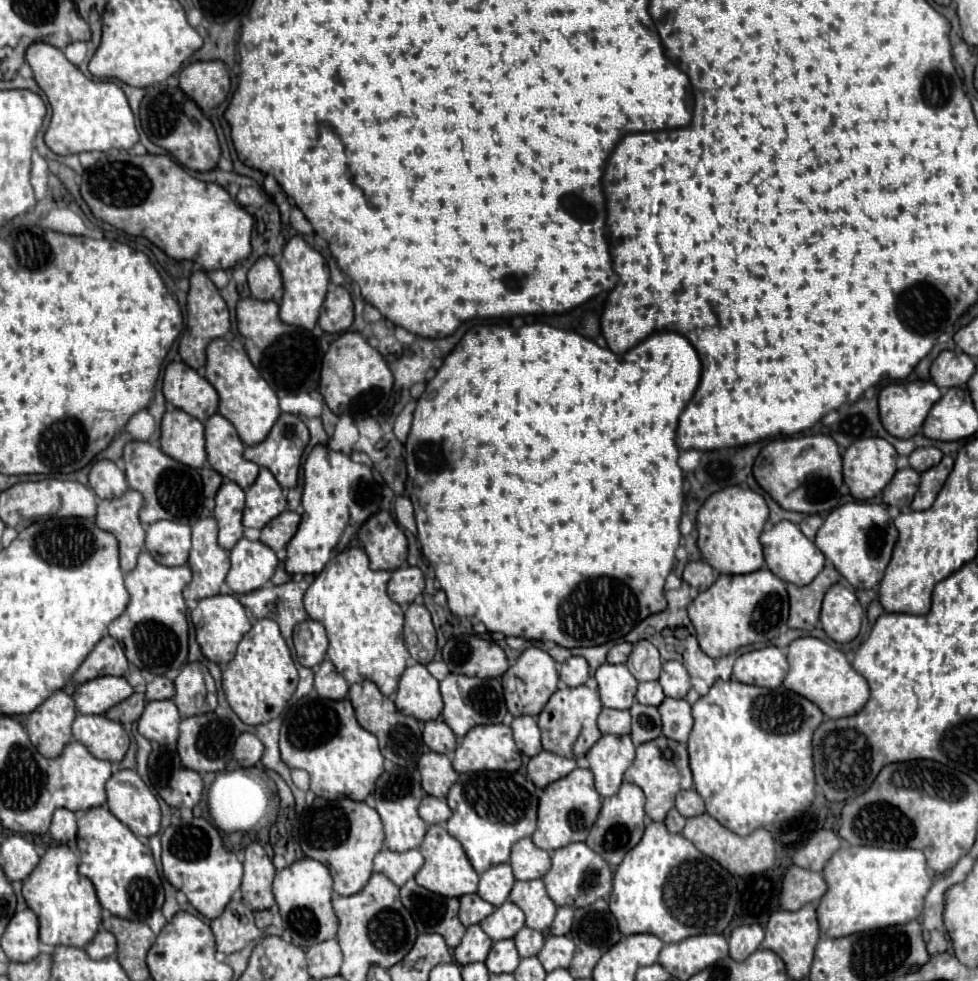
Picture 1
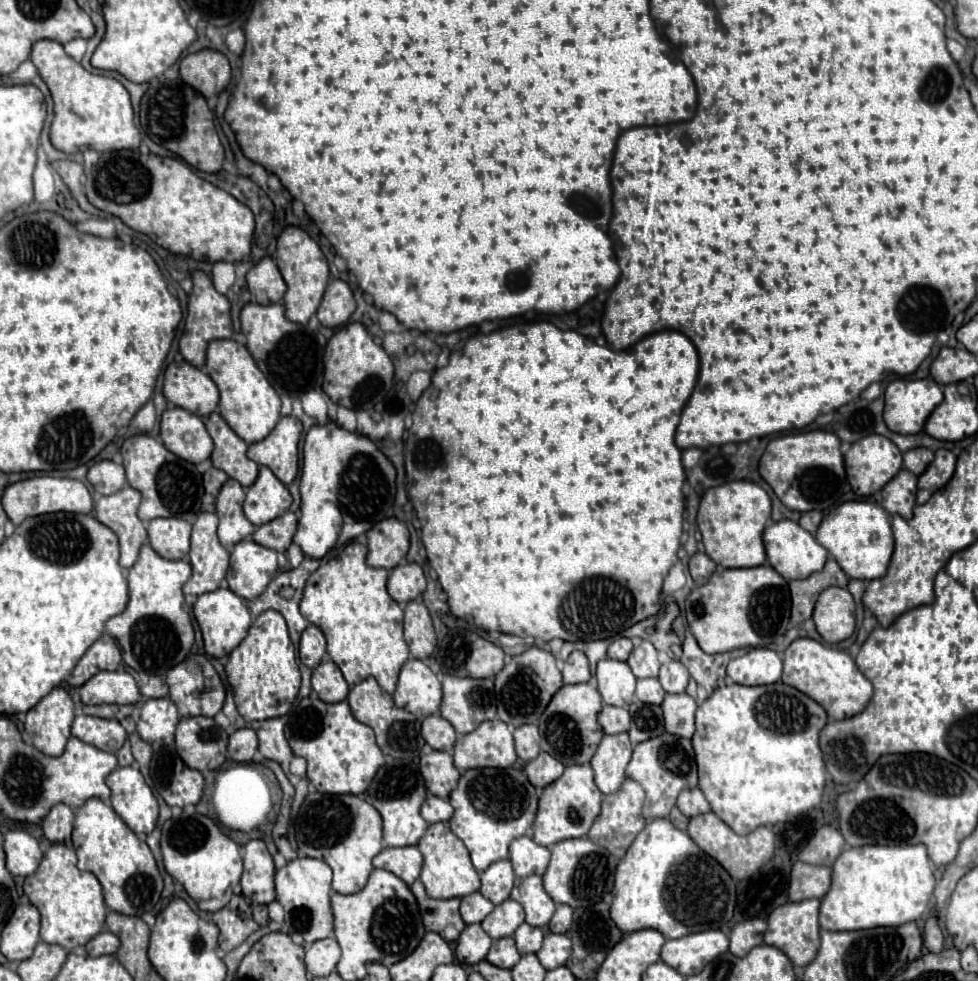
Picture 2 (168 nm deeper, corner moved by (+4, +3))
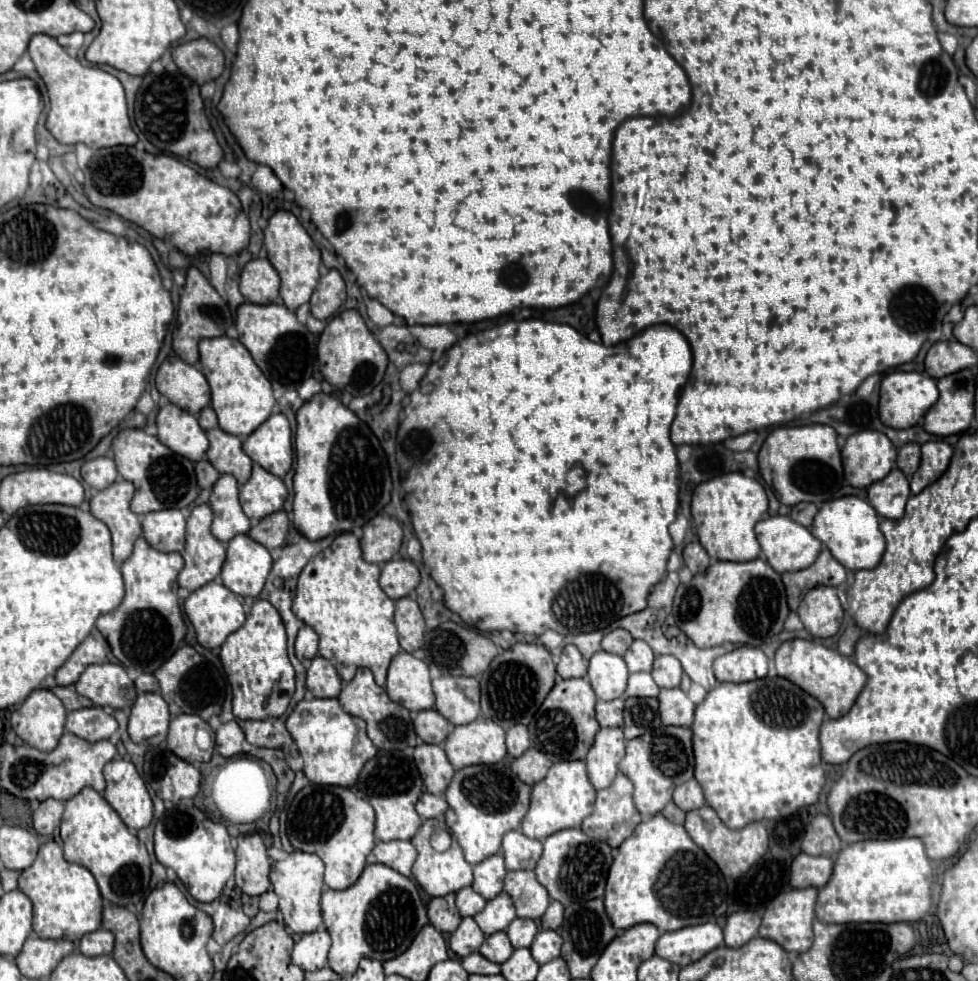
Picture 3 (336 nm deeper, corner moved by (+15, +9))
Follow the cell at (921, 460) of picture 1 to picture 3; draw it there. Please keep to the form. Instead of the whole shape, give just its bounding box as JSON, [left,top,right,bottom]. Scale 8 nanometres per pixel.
[897,444,921,476]

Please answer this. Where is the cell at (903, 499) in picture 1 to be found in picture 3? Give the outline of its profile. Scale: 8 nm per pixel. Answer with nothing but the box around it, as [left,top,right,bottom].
[867,468,909,518]

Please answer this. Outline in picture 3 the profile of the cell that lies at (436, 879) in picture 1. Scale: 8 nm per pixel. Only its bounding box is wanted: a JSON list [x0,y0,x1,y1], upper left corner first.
[411,820,473,896]

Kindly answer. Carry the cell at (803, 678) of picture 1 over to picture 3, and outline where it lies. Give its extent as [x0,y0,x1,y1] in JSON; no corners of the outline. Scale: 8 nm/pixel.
[775,638,867,718]

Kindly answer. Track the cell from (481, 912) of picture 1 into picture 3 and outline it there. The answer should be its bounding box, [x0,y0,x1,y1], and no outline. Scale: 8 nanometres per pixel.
[455,886,487,918]

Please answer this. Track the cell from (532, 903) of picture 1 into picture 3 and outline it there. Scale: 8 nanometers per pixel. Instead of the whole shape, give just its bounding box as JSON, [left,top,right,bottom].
[503,870,549,920]

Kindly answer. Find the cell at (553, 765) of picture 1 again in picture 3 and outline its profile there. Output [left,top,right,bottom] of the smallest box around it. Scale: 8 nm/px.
[511,748,551,784]

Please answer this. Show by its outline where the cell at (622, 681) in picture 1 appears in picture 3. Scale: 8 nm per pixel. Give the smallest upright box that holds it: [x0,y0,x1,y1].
[581,650,629,700]

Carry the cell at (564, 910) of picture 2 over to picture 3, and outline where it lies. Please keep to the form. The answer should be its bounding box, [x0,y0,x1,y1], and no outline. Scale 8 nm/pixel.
[541,902,563,930]

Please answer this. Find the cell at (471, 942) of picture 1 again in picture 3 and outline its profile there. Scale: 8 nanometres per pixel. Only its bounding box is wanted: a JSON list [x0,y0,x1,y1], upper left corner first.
[449,918,485,958]

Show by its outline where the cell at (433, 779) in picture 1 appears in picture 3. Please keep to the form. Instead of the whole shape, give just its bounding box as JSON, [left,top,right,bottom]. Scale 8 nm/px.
[415,744,455,794]

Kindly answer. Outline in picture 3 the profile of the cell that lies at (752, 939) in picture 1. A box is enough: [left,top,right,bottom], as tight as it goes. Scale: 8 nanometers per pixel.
[723,912,761,948]

